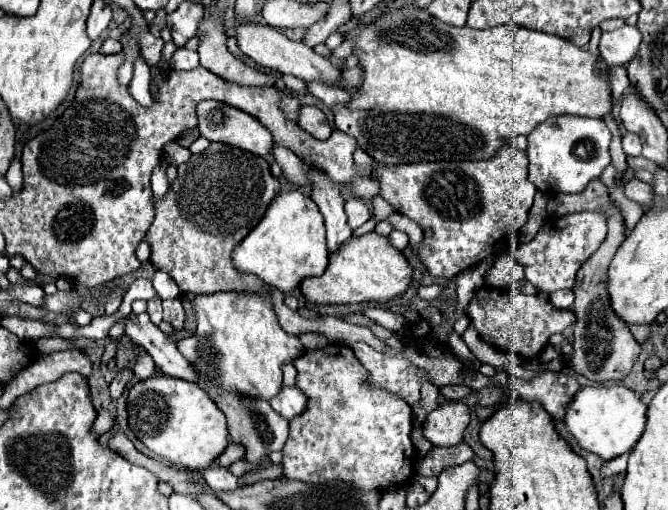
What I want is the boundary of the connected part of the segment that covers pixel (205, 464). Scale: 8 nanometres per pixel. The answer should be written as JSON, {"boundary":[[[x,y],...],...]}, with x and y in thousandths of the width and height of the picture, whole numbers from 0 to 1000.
{"boundary":[[[225,739],[207,747],[192,771],[192,814],[195,841],[228,888],[278,924],[314,920],[344,869],[335,810],[308,767],[272,743]]]}

